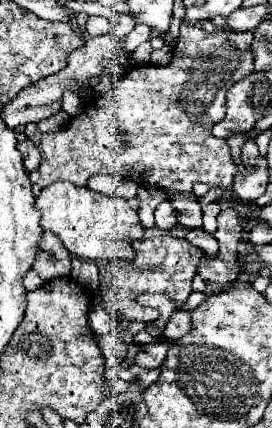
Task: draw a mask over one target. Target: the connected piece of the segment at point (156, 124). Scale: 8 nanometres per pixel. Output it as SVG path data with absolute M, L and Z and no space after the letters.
M198 22L198 26L180 26L180 36L174 46L174 58L166 66L130 66L104 94L93 97L84 104L82 114L70 120L60 134L42 134L40 152L42 164L28 174L32 184L40 188L50 186L56 180L66 180L76 186L86 186L92 174L124 176L140 184L156 184L168 192L192 192L194 184L204 182L208 186L230 188L238 164L232 158L232 150L226 140L212 136L212 126L224 118L228 88L248 76L252 66L250 52L252 32L232 32L226 26L214 26L212 22Z

